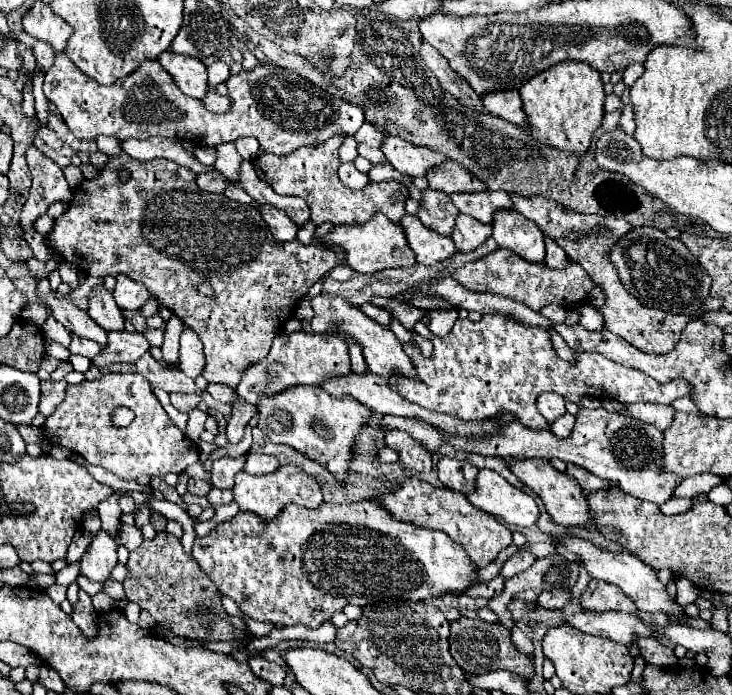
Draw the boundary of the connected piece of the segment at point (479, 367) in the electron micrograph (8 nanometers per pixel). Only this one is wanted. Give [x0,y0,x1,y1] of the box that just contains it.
[388,312,694,430]

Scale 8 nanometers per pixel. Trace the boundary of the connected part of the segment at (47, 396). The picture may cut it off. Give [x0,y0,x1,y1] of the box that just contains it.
[40,380,66,416]

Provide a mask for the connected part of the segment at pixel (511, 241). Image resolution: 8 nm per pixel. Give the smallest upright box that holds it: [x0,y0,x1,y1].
[492,210,544,262]

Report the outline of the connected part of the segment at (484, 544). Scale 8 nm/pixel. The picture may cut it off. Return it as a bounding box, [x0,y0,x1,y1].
[378,478,512,568]

